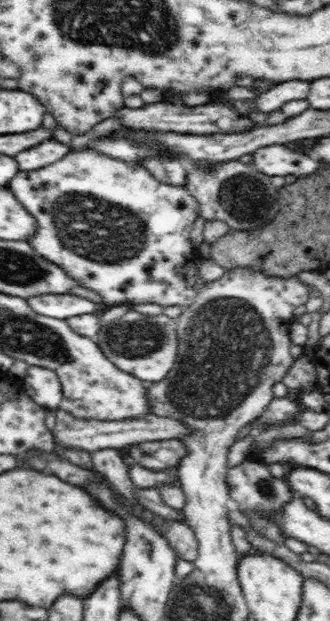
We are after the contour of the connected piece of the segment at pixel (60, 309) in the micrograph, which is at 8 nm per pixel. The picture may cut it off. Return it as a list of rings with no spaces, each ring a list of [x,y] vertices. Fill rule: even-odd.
[[[71,294],[39,295],[29,297],[26,301],[35,313],[63,320],[69,319],[69,317],[77,317],[77,315],[85,315],[85,313],[97,313],[99,311],[99,305],[96,305],[93,301]]]

